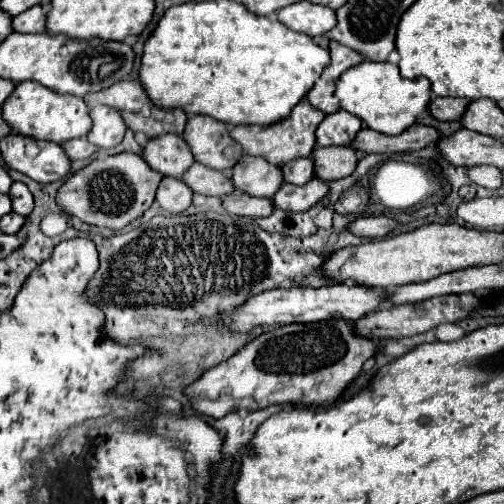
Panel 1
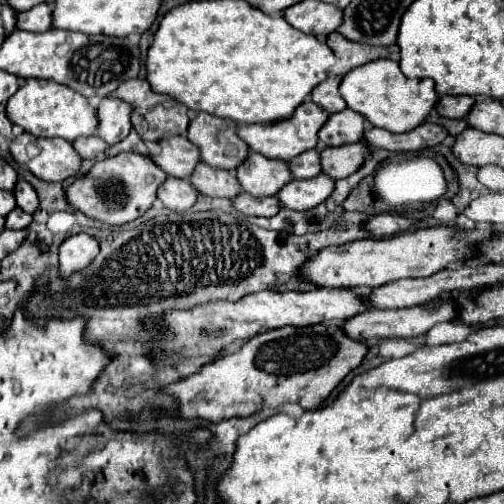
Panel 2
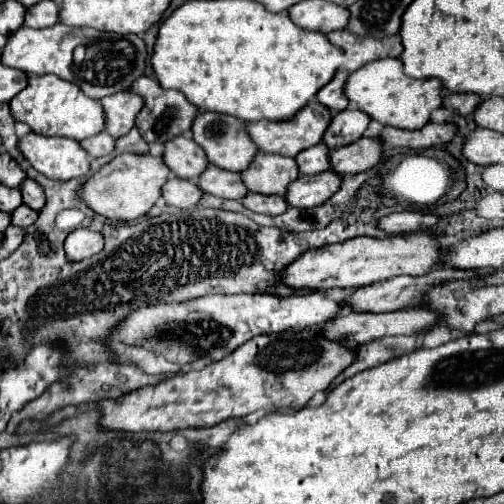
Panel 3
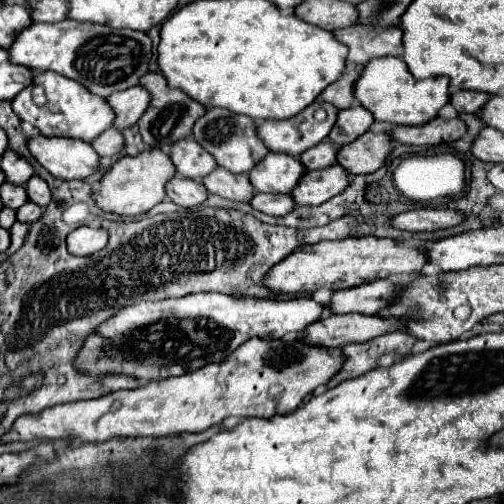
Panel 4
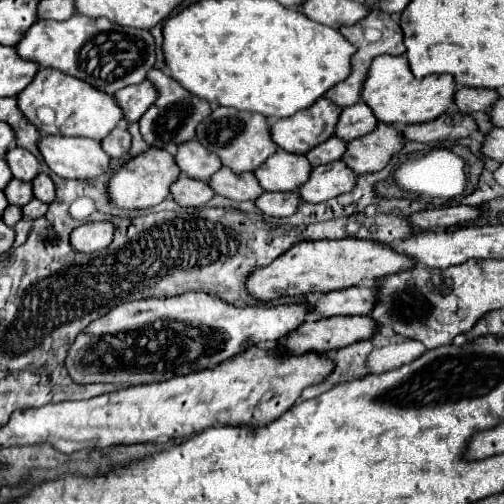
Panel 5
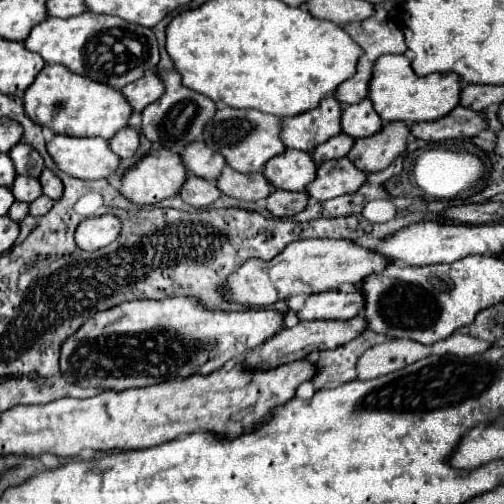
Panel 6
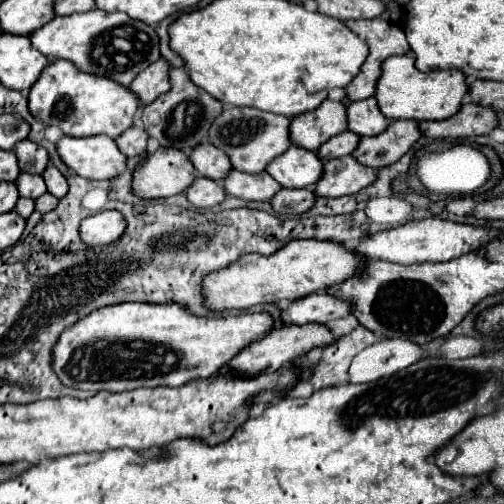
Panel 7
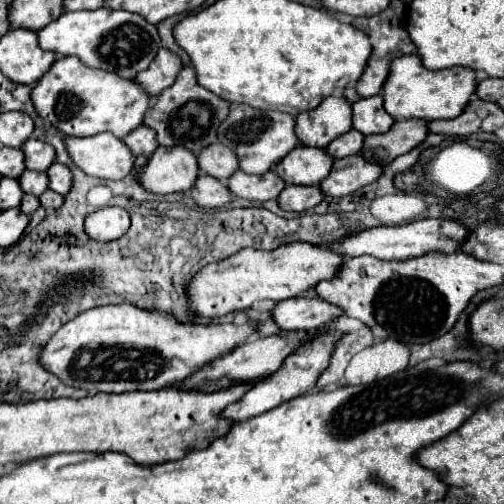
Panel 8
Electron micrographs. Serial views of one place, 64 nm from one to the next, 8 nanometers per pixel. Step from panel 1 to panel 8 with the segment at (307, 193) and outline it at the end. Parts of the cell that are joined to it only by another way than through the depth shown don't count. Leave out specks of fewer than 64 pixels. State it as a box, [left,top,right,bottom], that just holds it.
[320,154,384,196]

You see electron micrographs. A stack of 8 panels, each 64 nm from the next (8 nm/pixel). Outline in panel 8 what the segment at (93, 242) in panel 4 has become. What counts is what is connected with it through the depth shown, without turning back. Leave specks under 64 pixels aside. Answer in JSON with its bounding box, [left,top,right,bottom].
[84,206,130,242]

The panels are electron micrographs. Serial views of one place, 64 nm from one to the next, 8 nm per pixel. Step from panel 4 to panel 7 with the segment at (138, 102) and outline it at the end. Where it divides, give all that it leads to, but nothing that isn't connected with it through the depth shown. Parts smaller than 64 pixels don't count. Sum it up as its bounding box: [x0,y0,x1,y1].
[128,56,172,106]

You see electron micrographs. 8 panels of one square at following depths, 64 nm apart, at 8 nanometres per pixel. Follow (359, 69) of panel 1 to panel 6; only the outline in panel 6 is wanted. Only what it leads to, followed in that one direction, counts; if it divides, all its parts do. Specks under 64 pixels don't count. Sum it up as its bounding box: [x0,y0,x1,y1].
[370,56,460,124]

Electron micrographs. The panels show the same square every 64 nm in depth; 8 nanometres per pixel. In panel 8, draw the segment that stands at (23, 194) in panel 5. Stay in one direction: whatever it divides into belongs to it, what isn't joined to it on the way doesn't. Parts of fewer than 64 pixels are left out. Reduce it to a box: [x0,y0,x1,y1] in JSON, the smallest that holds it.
[20,170,48,196]

